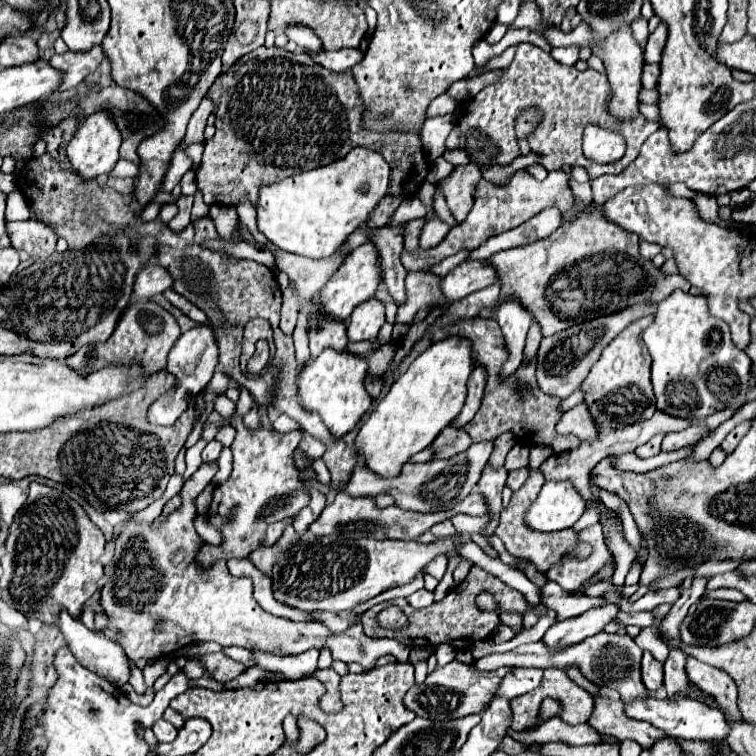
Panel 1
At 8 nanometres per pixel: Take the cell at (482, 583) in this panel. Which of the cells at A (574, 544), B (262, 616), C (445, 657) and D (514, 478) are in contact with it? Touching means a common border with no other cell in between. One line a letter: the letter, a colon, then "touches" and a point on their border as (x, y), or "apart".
A: apart
B: touches (372, 635)
C: touches (449, 645)
D: apart

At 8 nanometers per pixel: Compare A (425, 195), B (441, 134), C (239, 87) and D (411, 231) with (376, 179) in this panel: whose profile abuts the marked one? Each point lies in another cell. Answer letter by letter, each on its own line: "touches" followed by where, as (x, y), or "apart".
A: apart
B: apart
C: touches (306, 171)
D: apart

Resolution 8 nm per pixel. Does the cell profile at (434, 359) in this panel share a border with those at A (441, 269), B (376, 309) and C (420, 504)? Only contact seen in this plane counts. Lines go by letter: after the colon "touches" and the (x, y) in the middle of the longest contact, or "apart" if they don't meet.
A: apart
B: apart
C: touches (379, 474)

